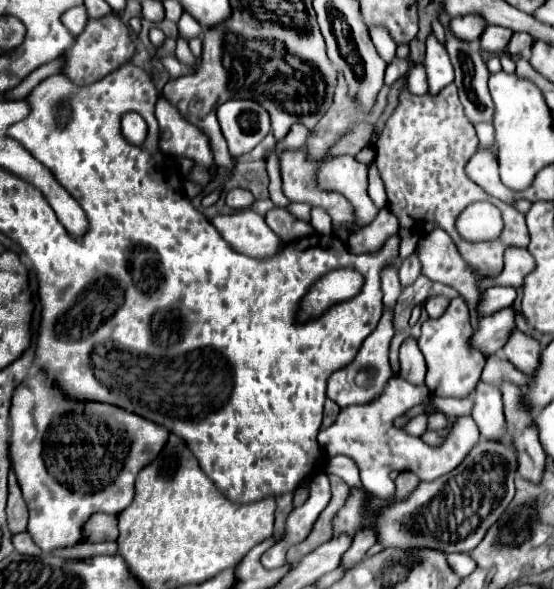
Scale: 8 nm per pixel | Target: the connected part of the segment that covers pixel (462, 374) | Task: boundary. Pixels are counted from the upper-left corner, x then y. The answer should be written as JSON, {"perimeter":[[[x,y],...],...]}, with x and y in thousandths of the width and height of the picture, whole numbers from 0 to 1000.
{"perimeter":[[[834,504],[816,508],[798,538],[769,542],[762,548],[762,569],[755,576],[755,589],[769,610],[769,623],[773,623],[769,657],[780,671],[838,677],[856,664],[859,650],[866,647],[870,626],[874,626],[874,603],[863,596],[852,596],[845,589],[848,569],[852,569],[848,531],[845,531],[845,518]]]}

